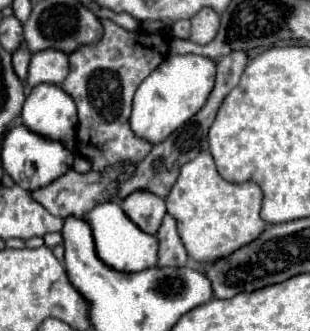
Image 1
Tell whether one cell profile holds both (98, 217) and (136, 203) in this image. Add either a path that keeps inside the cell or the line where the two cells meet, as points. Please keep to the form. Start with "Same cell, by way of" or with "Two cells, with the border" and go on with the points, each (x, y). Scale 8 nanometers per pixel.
Two cells, with the border (119, 202), (127, 218), (134, 225), (137, 225), (138, 229), (151, 234), (151, 236), (156, 236)

